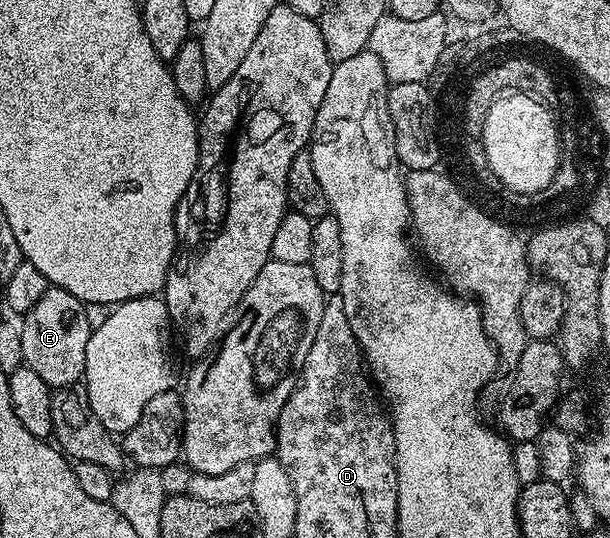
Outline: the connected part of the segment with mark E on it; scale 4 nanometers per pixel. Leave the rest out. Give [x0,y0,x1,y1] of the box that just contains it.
[19,287,92,391]

